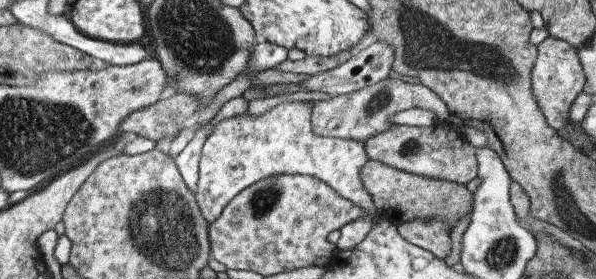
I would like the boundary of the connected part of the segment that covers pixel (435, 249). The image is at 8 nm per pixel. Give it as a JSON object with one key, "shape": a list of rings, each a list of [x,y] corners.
{"shape":[[[412,220],[397,225],[397,234],[408,243],[430,252],[436,259],[444,261],[450,253],[448,225],[442,220]]]}

